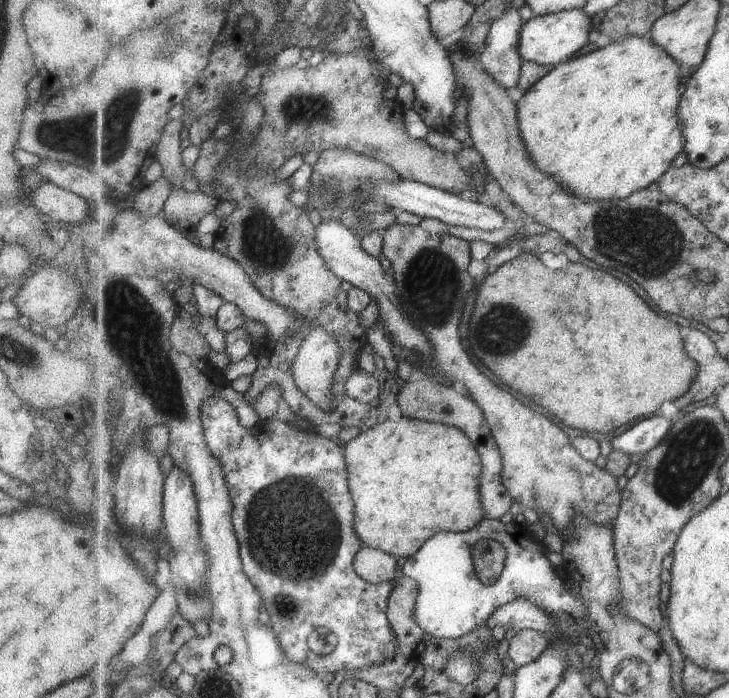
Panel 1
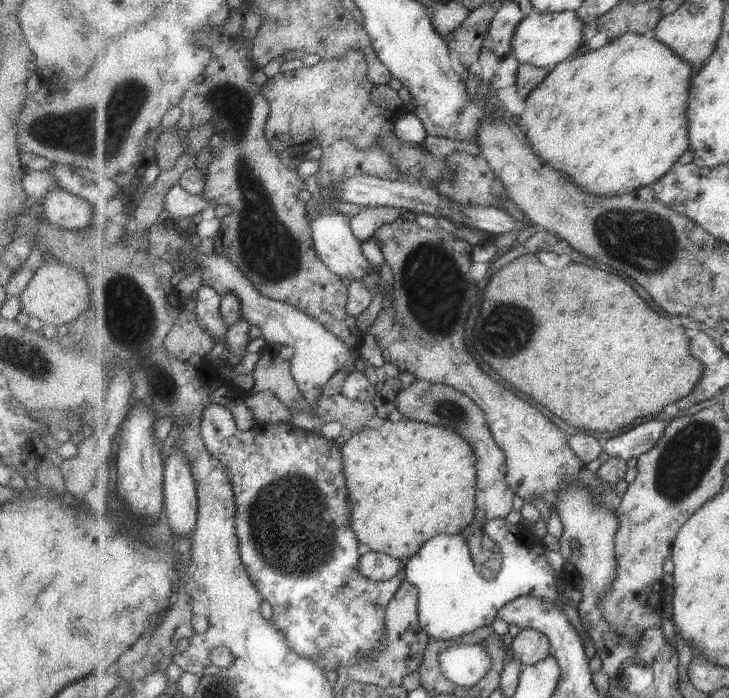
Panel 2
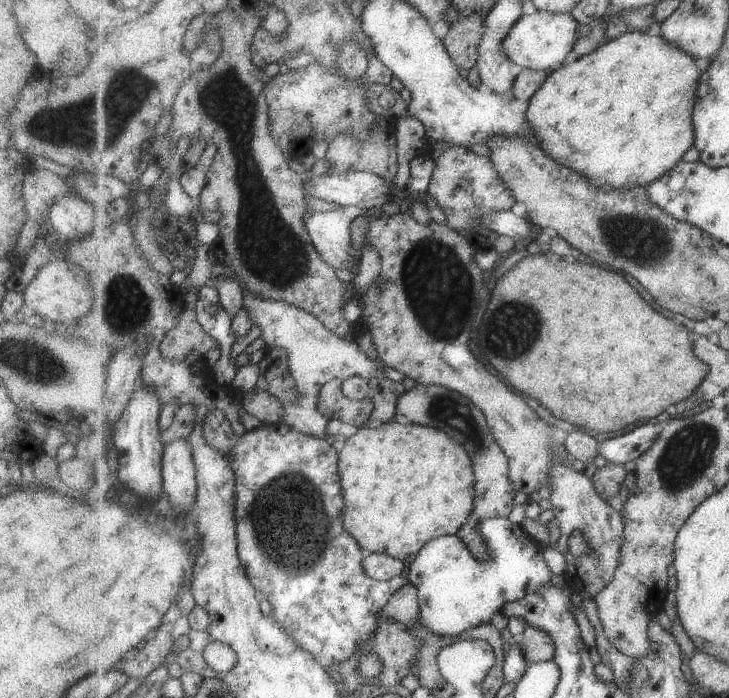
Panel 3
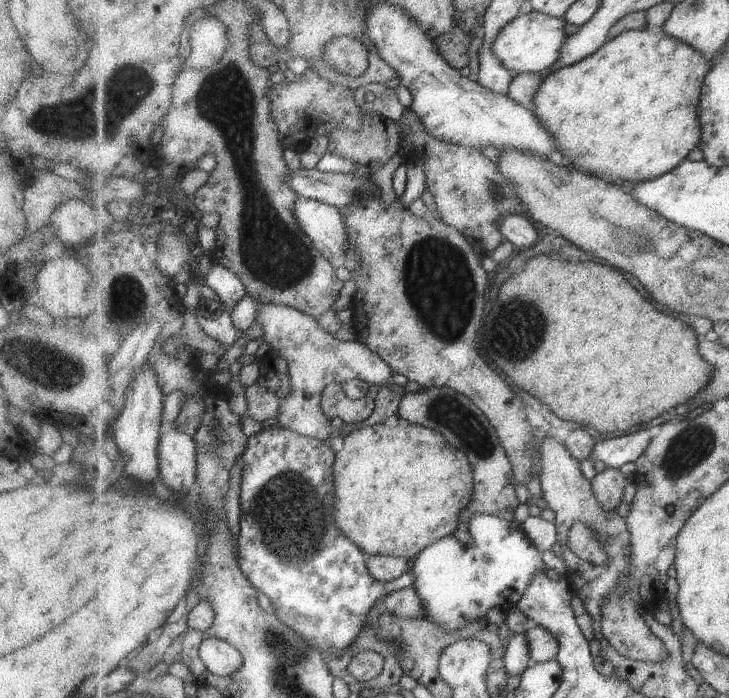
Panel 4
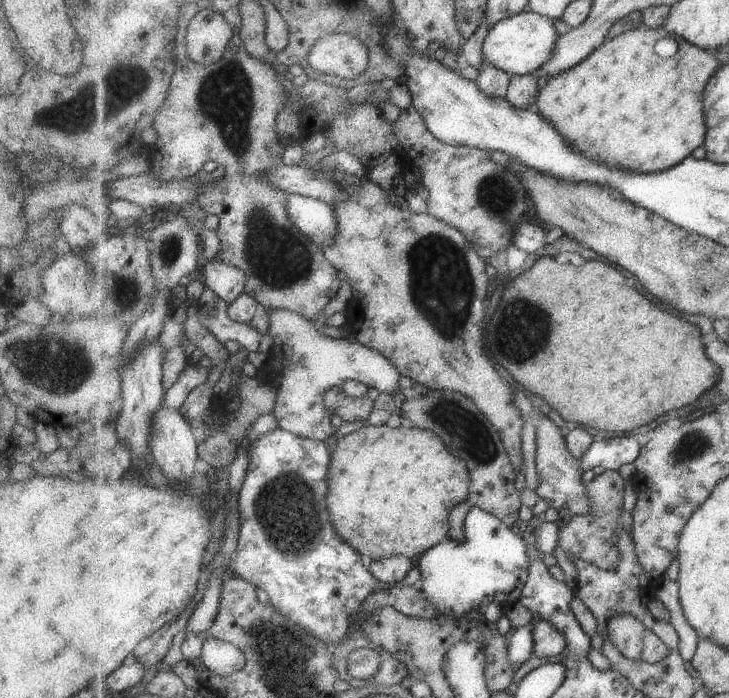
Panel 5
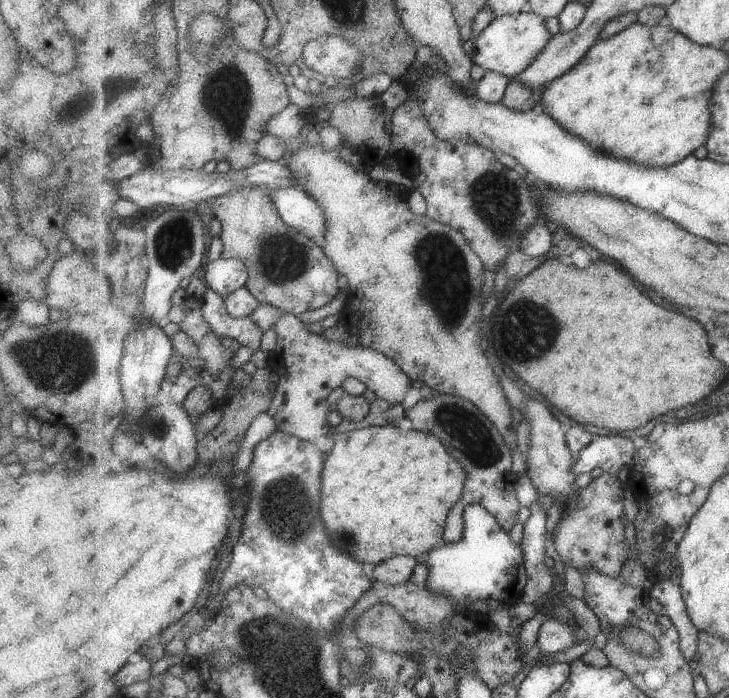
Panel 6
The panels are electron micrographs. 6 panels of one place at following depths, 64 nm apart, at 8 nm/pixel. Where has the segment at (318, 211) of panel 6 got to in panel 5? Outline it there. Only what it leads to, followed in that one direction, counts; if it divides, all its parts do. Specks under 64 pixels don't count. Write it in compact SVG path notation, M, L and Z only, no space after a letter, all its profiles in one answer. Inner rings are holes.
M287 193L287 214L323 250L333 244L339 234L339 220L335 208L316 198Z

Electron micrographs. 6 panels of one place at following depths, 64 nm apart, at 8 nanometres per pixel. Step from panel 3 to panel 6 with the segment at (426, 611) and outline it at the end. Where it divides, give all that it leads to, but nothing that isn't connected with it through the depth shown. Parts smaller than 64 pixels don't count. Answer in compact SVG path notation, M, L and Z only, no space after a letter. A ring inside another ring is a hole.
M469 504L465 509L465 532L464 537L457 543L443 543L429 552L421 561L425 563L425 568L429 568L429 580L425 586L431 589L431 592L447 592L451 599L457 598L453 604L457 608L466 609L467 601L496 599L499 603L513 605L521 601L525 586L528 583L528 570L526 568L526 557L524 556L522 542L514 543L509 537L509 532L483 505Z

